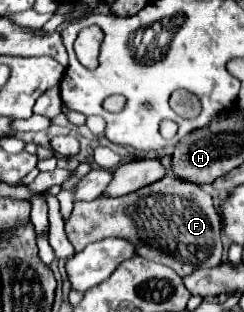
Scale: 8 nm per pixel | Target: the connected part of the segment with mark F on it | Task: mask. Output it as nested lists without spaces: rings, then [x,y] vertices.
[[[166,173],[160,181],[122,197],[76,201],[64,229],[76,251],[108,237],[122,237],[136,245],[136,255],[168,265],[180,277],[202,267],[216,267],[222,261],[222,223],[212,205],[212,197],[200,185],[180,181],[172,173]]]

